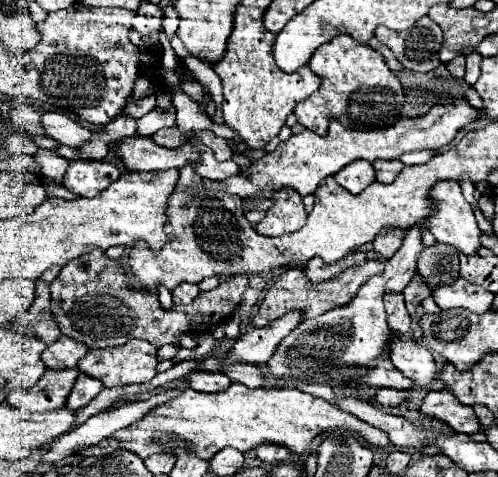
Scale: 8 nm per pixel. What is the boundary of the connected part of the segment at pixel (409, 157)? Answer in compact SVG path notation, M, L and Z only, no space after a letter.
M428 149L428 151L414 151L414 153L404 153L400 157L400 161L404 165L422 165L422 163L428 163L438 151L436 149Z

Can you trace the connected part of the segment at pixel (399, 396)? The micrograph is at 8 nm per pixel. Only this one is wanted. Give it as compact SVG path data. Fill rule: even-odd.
M378 389L376 397L374 397L374 403L380 407L392 407L392 405L400 405L404 401L406 401L404 393L394 391L394 389Z

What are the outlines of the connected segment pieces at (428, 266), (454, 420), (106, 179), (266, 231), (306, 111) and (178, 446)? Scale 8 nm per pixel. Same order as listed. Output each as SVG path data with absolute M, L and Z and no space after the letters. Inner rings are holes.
M442 243L424 247L418 259L418 273L430 287L436 283L452 283L452 279L458 277L458 251Z
M450 389L428 391L420 405L420 411L424 415L432 415L432 417L448 423L458 433L472 435L472 433L480 431L480 423L474 413L474 407L460 403Z
M70 161L64 175L64 187L80 197L96 197L120 177L120 169L108 161Z
M292 193L288 199L278 199L266 211L266 217L256 225L256 231L264 237L278 237L284 233L294 233L302 229L306 223L306 211L302 205L302 197Z
M338 35L320 45L312 59L310 69L322 79L322 85L306 101L298 103L294 115L306 129L324 135L332 119L340 121L346 129L372 131L394 125L402 117L404 91L396 75L386 67L384 57L368 45L354 43L348 35Z
M232 383L226 391L202 395L188 387L184 395L156 407L140 423L126 427L114 437L120 439L120 447L136 453L140 459L152 453L170 455L196 455L200 459L210 459L224 447L234 447L242 453L250 453L264 443L276 443L288 447L298 457L310 455L310 443L330 433L332 429L348 429L358 433L372 447L388 447L390 437L378 427L364 423L356 415L342 411L338 405L328 403L322 397L314 397L300 389L250 389L242 383Z

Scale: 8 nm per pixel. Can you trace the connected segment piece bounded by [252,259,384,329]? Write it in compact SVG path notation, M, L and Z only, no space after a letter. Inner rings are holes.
M368 259L364 265L360 267L350 267L348 271L342 271L336 279L330 279L328 283L320 283L320 285L314 285L314 283L308 283L308 279L304 279L304 271L302 269L290 269L286 273L282 273L278 277L278 281L268 289L264 301L260 303L258 307L258 313L256 317L252 319L252 325L256 329L260 327L266 327L268 323L272 323L274 319L290 313L290 311L298 311L302 313L306 319L314 319L314 317L320 317L322 313L330 311L330 309L336 309L336 307L342 307L342 305L348 305L354 295L358 293L358 289L372 277L372 275L380 275L384 271L384 261L382 259Z

